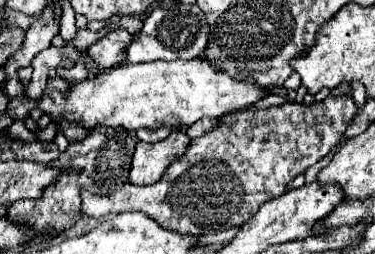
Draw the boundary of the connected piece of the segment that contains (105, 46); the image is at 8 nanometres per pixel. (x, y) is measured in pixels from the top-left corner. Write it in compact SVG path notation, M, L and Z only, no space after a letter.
M112 29L102 39L98 39L94 45L88 47L88 55L94 57L94 61L102 67L114 67L114 63L120 63L126 55L126 47L132 43L132 37L126 29Z

